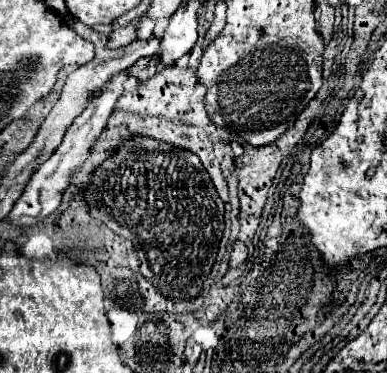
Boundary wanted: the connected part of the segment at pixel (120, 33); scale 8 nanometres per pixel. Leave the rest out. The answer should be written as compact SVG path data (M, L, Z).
M132 19L128 25L112 31L112 35L108 37L108 45L106 45L106 47L108 47L108 49L120 49L120 47L124 47L124 45L134 43L134 41L138 39L138 37L136 37L138 23L140 23L140 19Z

